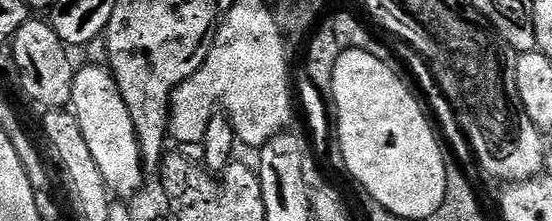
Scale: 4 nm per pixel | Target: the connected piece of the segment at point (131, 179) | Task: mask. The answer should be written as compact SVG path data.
M95 64L88 68L80 67L73 78L69 108L77 118L77 126L81 126L81 134L101 170L101 178L105 178L108 192L115 198L135 195L145 184L143 159L139 153L133 118L129 118L129 106L125 106L125 98L121 98L121 90L110 71Z

